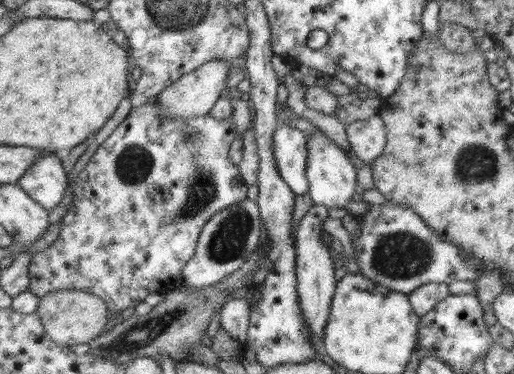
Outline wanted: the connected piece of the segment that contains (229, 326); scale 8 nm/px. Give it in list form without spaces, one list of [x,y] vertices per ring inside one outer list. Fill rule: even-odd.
[[[231,298],[220,310],[221,327],[239,343],[248,339],[252,308],[247,298]]]

